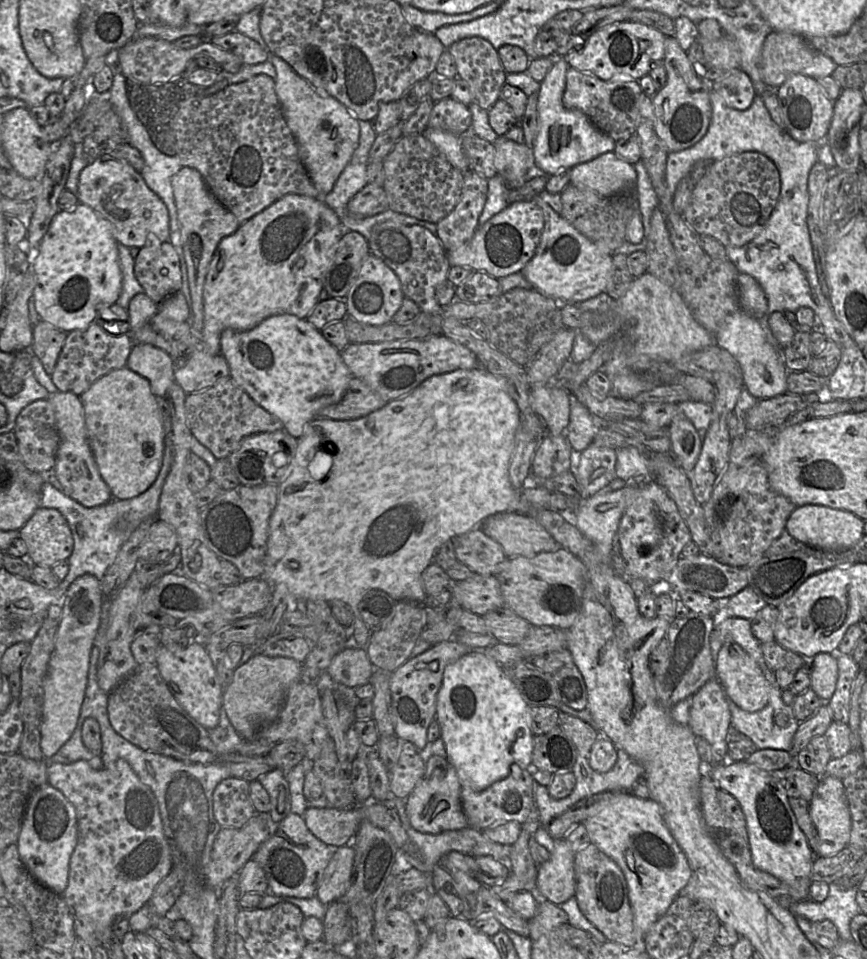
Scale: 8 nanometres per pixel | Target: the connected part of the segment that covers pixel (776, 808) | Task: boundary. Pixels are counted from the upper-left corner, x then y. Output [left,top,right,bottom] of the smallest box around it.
[713,760,815,901]

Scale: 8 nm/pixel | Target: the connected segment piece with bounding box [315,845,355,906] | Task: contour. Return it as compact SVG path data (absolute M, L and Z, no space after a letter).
M344 845L337 849L325 868L315 896L324 905L339 901L350 886L355 848Z

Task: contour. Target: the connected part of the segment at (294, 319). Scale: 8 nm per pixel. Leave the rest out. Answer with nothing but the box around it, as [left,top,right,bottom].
[220,314,352,438]

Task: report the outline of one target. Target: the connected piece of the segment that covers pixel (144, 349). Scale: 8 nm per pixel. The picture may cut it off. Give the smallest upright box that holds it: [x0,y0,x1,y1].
[127,343,175,397]

